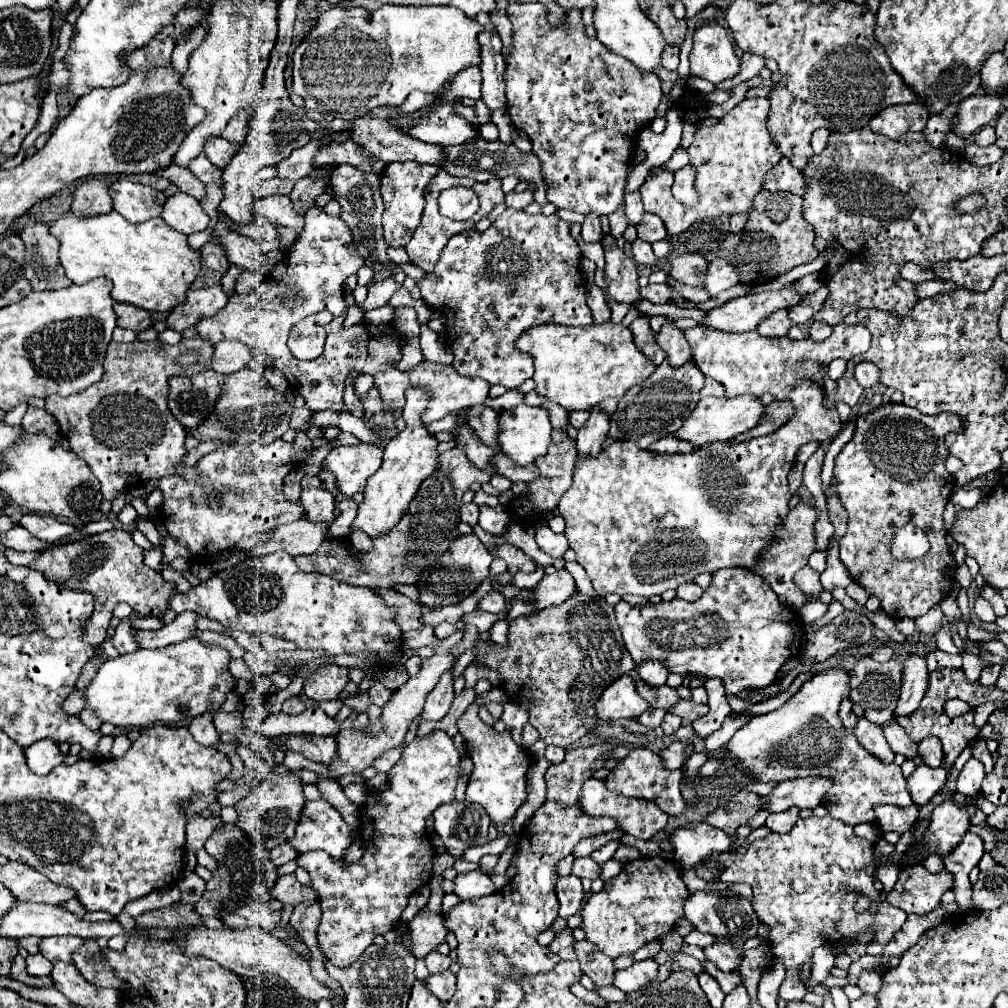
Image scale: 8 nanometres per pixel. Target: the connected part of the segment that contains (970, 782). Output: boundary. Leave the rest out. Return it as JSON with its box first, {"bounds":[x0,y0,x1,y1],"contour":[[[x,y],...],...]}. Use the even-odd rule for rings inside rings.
{"bounds":[957,758,985,796],"contour":[[[971,758],[961,774],[959,774],[959,780],[957,780],[957,792],[965,794],[965,796],[975,796],[979,790],[981,790],[981,782],[985,778],[985,766],[977,760],[977,758]]]}

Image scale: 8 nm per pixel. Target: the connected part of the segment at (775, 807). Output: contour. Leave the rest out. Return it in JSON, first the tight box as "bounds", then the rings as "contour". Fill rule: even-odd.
{"bounds":[763,776,835,812],"contour":[[[825,776],[785,780],[765,798],[763,808],[771,810],[771,812],[783,812],[791,806],[813,810],[825,800],[825,796],[833,784],[835,784],[835,780],[825,778]]]}

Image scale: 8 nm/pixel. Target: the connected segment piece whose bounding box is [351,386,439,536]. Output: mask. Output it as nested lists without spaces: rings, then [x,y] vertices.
[[[409,386],[405,390],[405,398],[407,398],[407,404],[403,408],[405,430],[401,430],[385,446],[383,464],[369,478],[367,488],[365,488],[365,498],[359,504],[359,514],[357,514],[357,518],[355,518],[353,526],[351,526],[351,528],[357,528],[357,530],[363,530],[369,536],[385,534],[387,530],[391,530],[399,522],[401,514],[407,510],[413,496],[417,494],[419,484],[439,468],[439,460],[437,460],[437,456],[439,456],[437,454],[439,440],[421,422],[421,414],[427,408],[427,404],[431,402],[431,394],[427,390],[423,390],[421,386]]]

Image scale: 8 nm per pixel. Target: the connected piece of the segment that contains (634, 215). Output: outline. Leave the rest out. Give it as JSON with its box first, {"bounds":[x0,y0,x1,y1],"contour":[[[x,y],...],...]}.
{"bounds":[625,192,645,224],"contour":[[[631,192],[625,196],[625,212],[627,212],[627,218],[631,224],[641,222],[645,210],[643,210],[643,202],[641,202],[639,192]]]}

